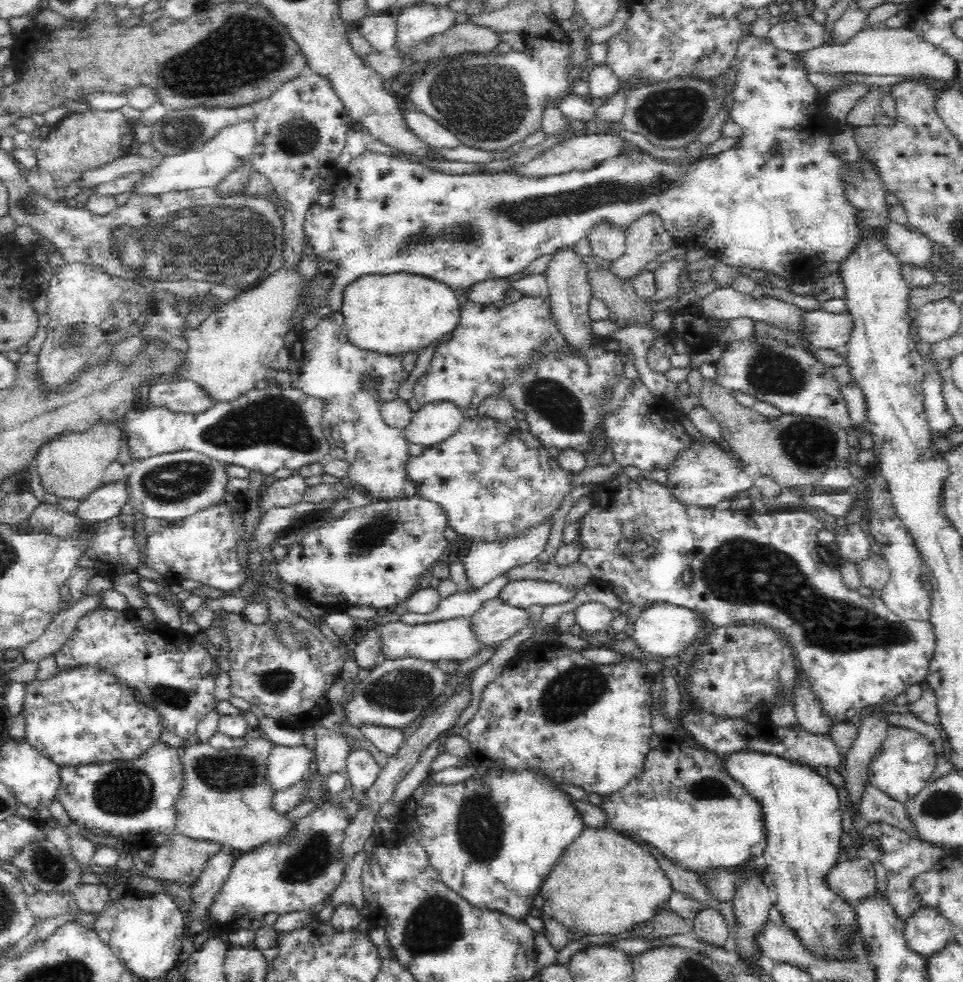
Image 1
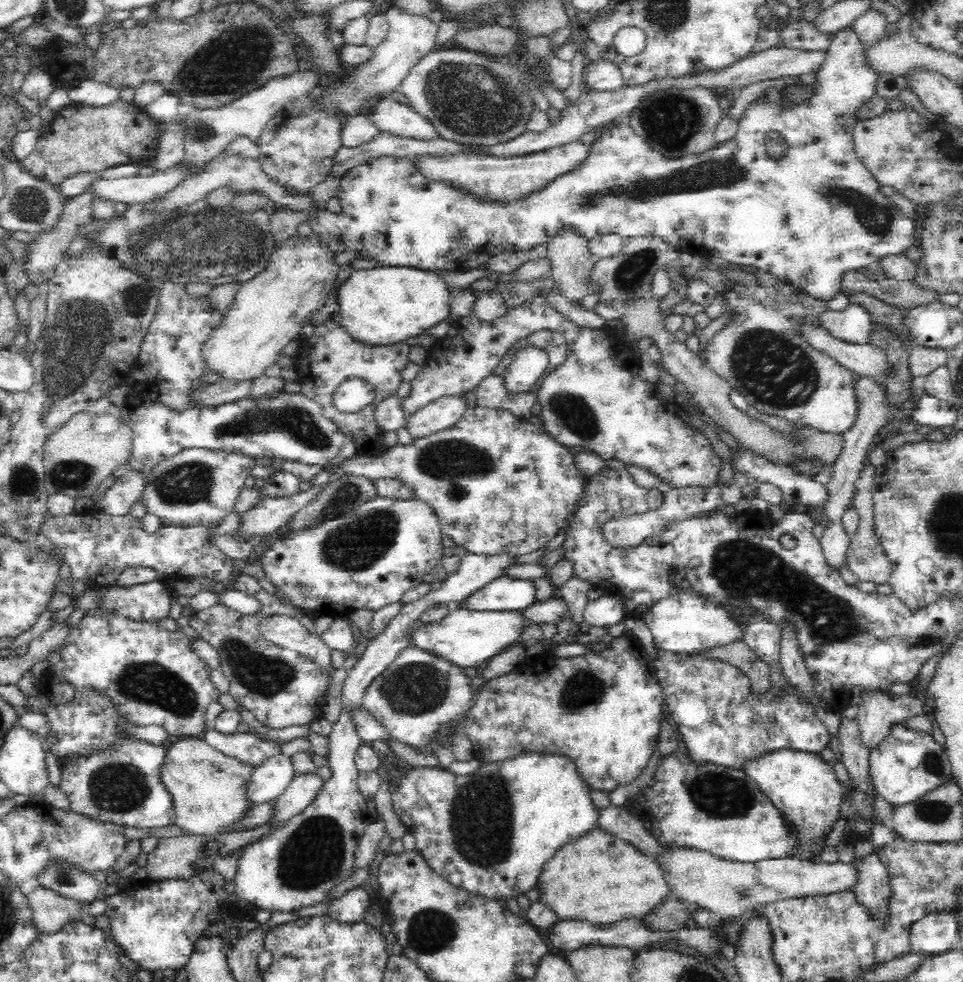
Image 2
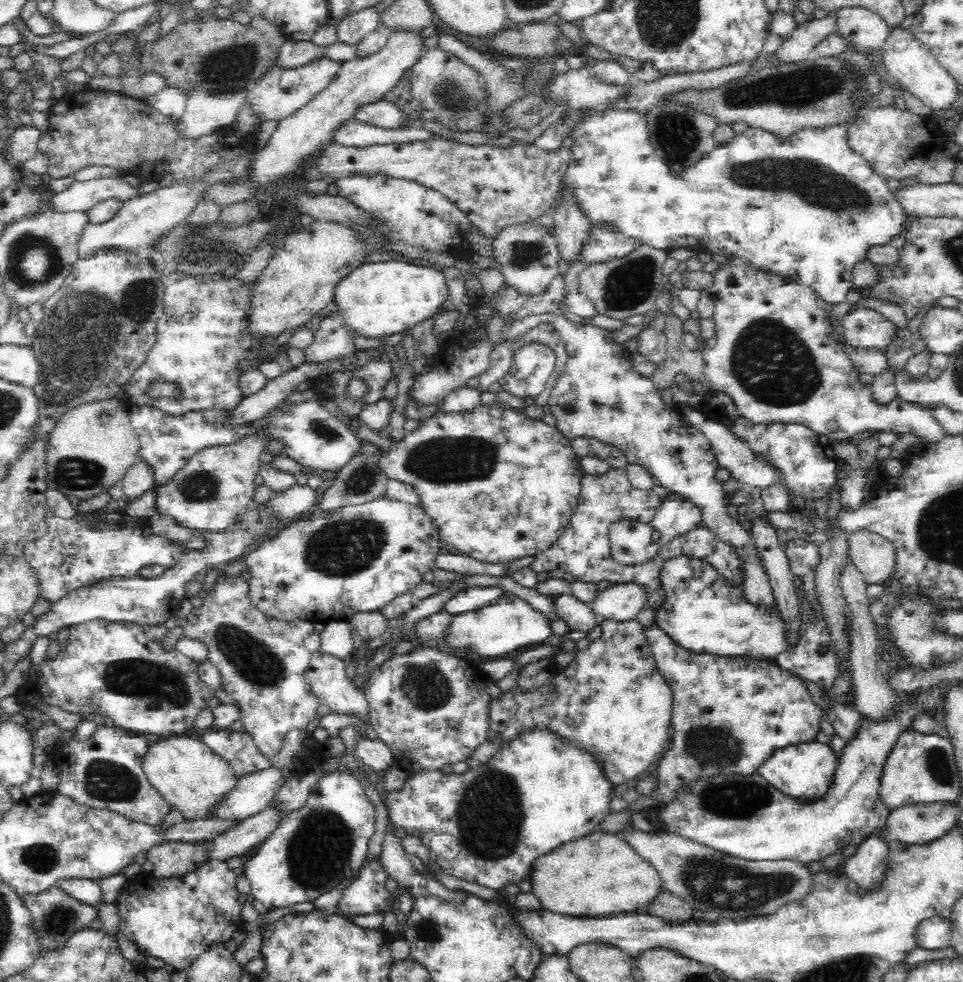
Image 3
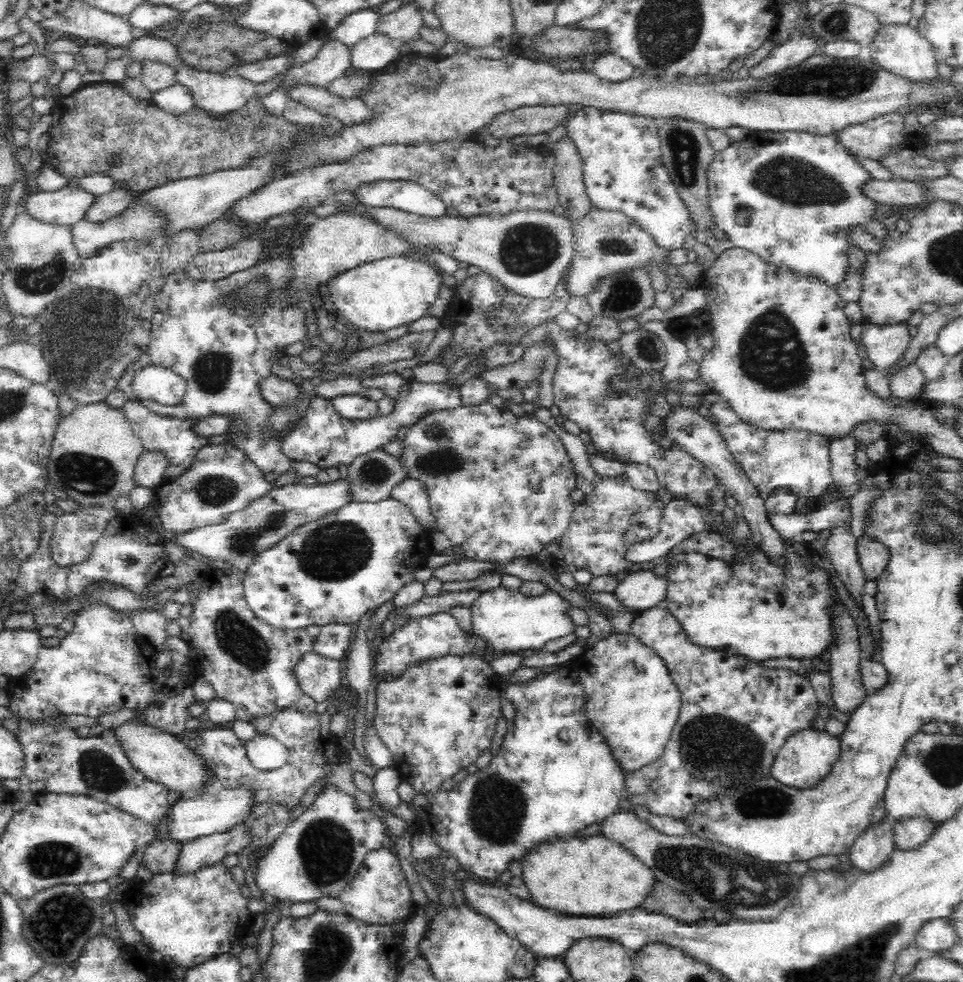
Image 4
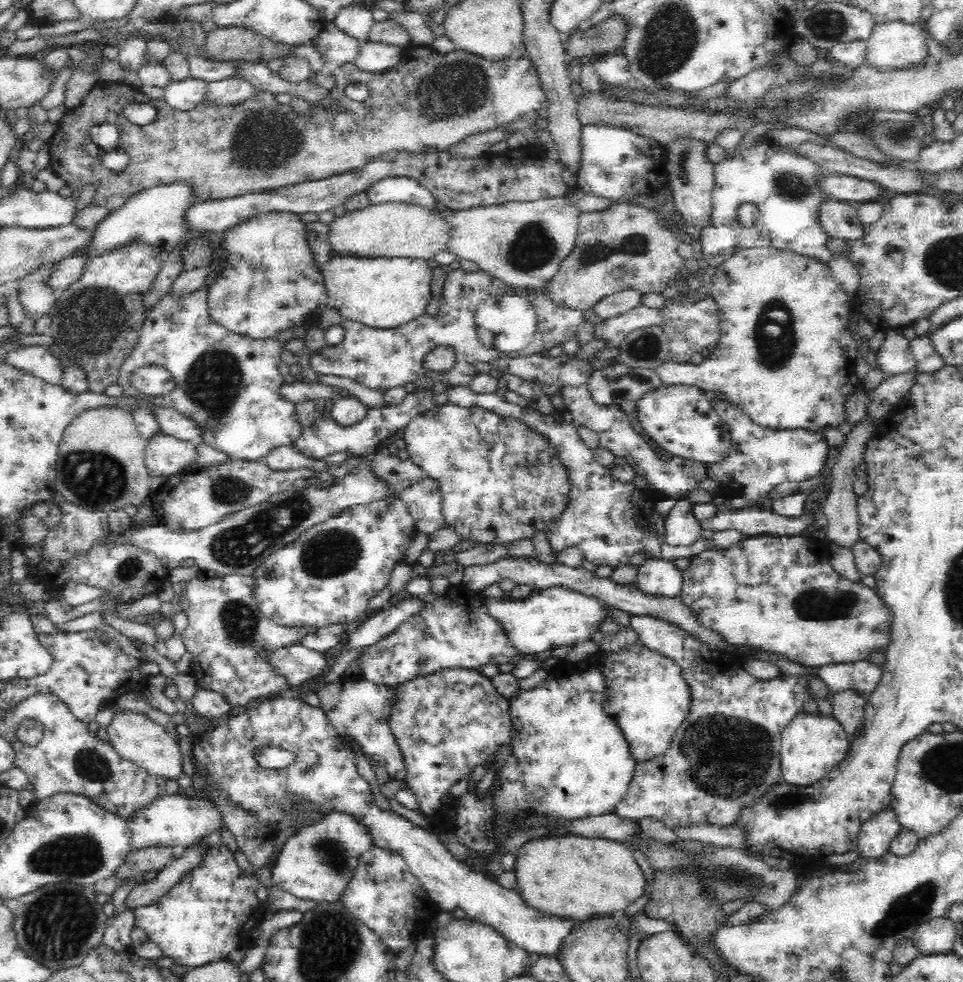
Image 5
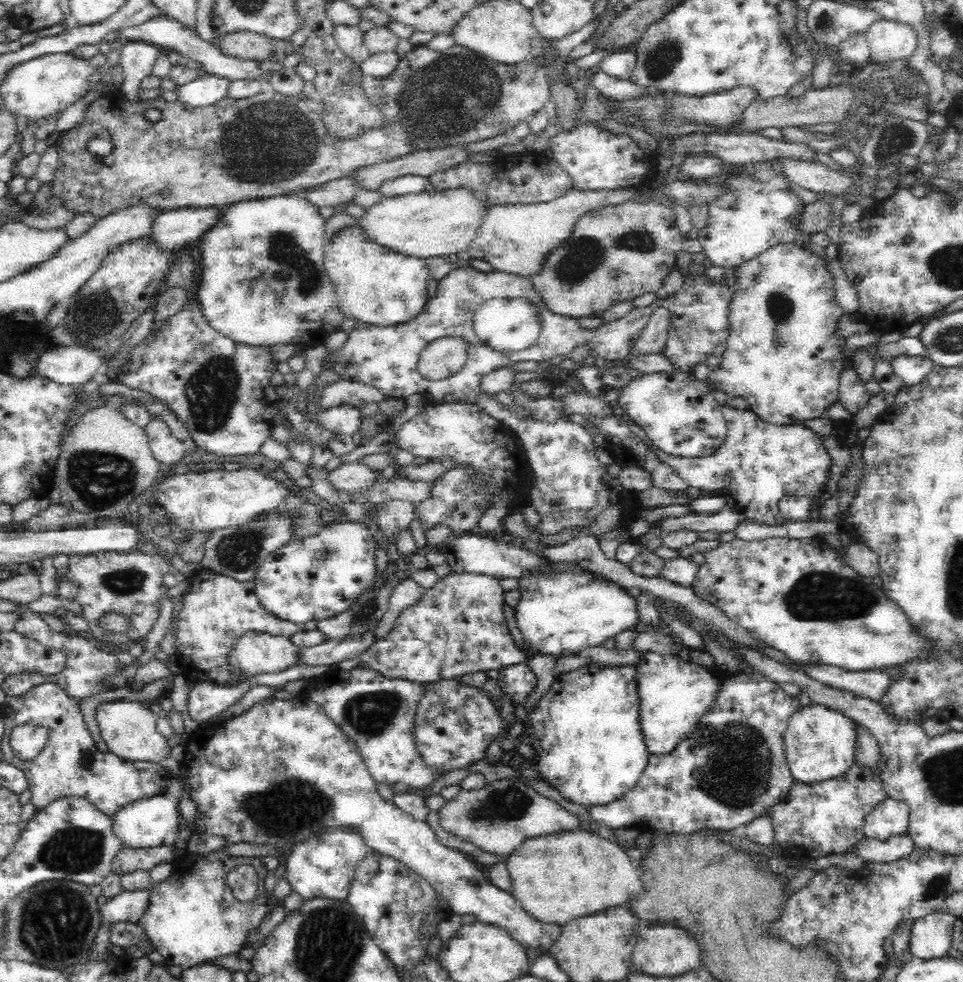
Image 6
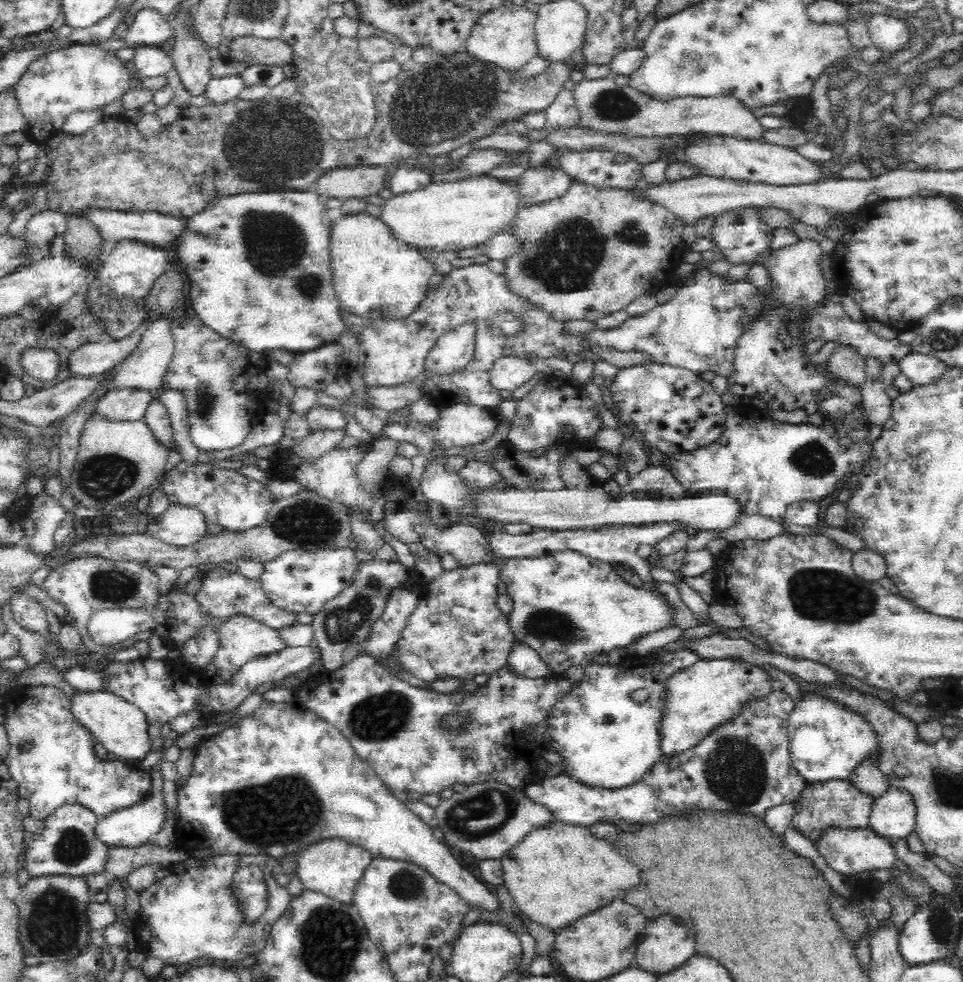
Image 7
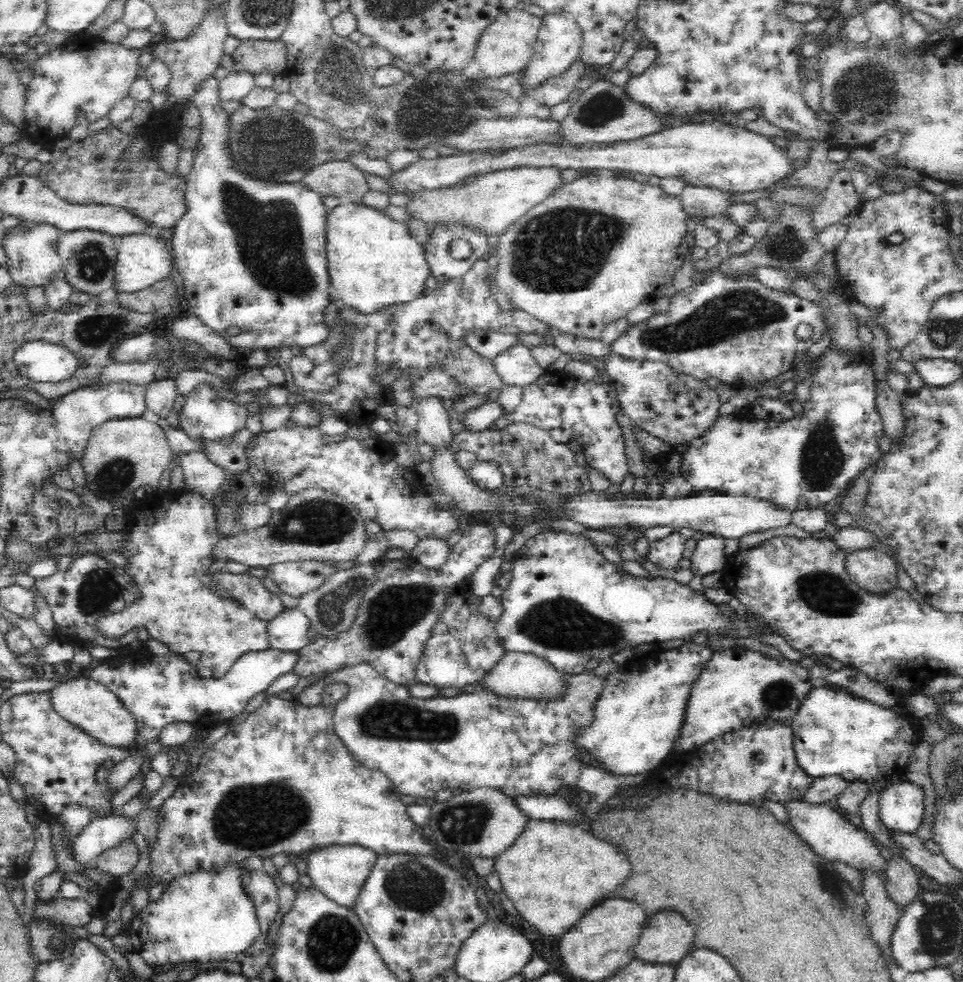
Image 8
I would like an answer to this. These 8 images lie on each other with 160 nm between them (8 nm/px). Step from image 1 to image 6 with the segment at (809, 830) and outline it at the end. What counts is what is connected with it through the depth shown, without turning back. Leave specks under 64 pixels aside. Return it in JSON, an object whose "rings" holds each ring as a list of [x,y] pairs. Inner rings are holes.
{"rings":[[[824,705],[797,710],[783,734],[786,761],[794,783],[812,784],[842,776],[855,762],[856,738],[852,719]]]}

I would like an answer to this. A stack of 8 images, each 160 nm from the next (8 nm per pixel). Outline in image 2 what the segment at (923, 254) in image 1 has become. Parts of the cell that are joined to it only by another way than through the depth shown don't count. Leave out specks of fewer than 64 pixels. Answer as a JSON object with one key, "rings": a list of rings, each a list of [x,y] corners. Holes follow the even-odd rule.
{"rings":[[[850,25],[846,28],[838,29],[832,40],[829,40],[827,60],[820,68],[820,71],[811,77],[812,90],[805,99],[788,99],[784,92],[777,92],[776,95],[762,95],[754,99],[749,107],[744,110],[739,118],[739,127],[736,136],[728,143],[719,143],[715,148],[710,148],[695,155],[684,155],[680,158],[668,158],[656,151],[653,151],[648,144],[642,140],[629,127],[628,122],[613,123],[605,129],[598,129],[598,137],[592,142],[590,156],[578,168],[574,168],[566,174],[557,176],[551,183],[545,184],[542,188],[530,191],[516,200],[491,201],[490,199],[480,199],[478,195],[468,192],[467,189],[458,187],[451,180],[428,179],[420,167],[416,167],[415,162],[407,157],[399,156],[379,156],[359,164],[357,167],[347,170],[341,177],[337,198],[340,201],[340,212],[330,212],[324,209],[318,211],[310,219],[310,226],[313,234],[317,236],[320,248],[334,252],[334,254],[344,252],[358,252],[358,260],[372,260],[378,267],[407,267],[427,272],[453,272],[462,273],[484,268],[489,266],[490,260],[498,254],[520,254],[527,253],[534,246],[548,244],[554,240],[560,232],[571,228],[578,236],[590,239],[596,235],[617,234],[622,238],[635,237],[640,235],[658,235],[669,245],[676,247],[680,253],[690,252],[701,257],[718,256],[720,260],[729,264],[751,266],[760,271],[770,273],[780,281],[789,283],[792,288],[802,294],[808,294],[814,299],[828,301],[840,292],[840,278],[847,271],[860,271],[866,267],[877,265],[884,259],[884,256],[902,256],[918,245],[919,225],[916,220],[905,216],[889,197],[880,191],[880,186],[875,178],[868,172],[868,169],[861,163],[855,153],[853,145],[853,128],[856,124],[856,112],[872,96],[876,94],[877,75],[872,67],[866,65],[863,59],[862,43],[859,36]],[[774,133],[783,136],[788,145],[788,150],[782,158],[778,160],[770,159],[767,155],[770,151],[770,138]]]}

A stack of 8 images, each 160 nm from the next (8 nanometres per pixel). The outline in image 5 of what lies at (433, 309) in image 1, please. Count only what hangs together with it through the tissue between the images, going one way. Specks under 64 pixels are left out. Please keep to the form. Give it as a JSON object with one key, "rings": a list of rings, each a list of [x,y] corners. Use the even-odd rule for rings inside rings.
{"rings":[[[335,258],[328,260],[320,272],[329,298],[328,306],[336,309],[343,319],[367,328],[385,330],[424,315],[432,299],[432,264],[414,258]]]}

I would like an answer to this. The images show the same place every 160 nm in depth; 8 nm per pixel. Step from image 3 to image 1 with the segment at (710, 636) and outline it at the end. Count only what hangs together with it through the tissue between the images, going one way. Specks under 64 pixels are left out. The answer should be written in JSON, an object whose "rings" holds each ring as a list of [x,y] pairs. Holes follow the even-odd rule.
{"rings":[[[662,603],[652,604],[644,609],[636,622],[632,624],[632,636],[630,640],[636,644],[638,650],[652,654],[652,656],[677,656],[688,646],[700,641],[703,633],[706,633],[705,624],[695,611],[689,608],[676,606],[675,604]]]}

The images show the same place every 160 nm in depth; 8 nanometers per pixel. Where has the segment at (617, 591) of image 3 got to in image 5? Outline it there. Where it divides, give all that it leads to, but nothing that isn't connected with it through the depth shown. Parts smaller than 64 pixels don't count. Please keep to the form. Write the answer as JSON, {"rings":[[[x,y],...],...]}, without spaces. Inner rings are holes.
{"rings":[[[648,559],[636,569],[635,581],[632,585],[637,586],[639,591],[652,598],[675,598],[682,584],[681,571],[670,560]],[[650,615],[630,616],[629,626],[636,633],[638,642],[642,643],[646,648],[652,649],[654,652],[667,656],[680,667],[681,675],[684,677],[684,680],[688,685],[690,706],[689,713],[682,721],[682,724],[678,725],[678,728],[672,737],[672,743],[669,745],[666,752],[649,762],[636,763],[632,782],[628,785],[626,794],[622,797],[622,801],[619,804],[616,804],[614,814],[624,818],[630,818],[635,821],[639,821],[642,818],[654,818],[664,823],[669,829],[677,826],[706,823],[717,824],[721,827],[732,826],[733,822],[738,816],[740,816],[740,812],[742,812],[746,806],[751,805],[754,798],[757,796],[759,797],[769,786],[781,782],[781,734],[784,728],[788,726],[788,723],[802,712],[804,704],[806,704],[808,700],[812,700],[812,696],[810,696],[810,684],[808,683],[808,678],[806,676],[794,676],[780,673],[776,678],[760,680],[755,676],[748,674],[747,669],[743,667],[743,655],[734,652],[730,653],[728,651],[722,651],[722,649],[720,649],[720,647],[716,647],[716,645],[712,647],[712,644],[708,644],[702,639],[698,639],[694,633],[680,628],[680,625],[675,625],[671,621],[662,620],[660,617]]]}

